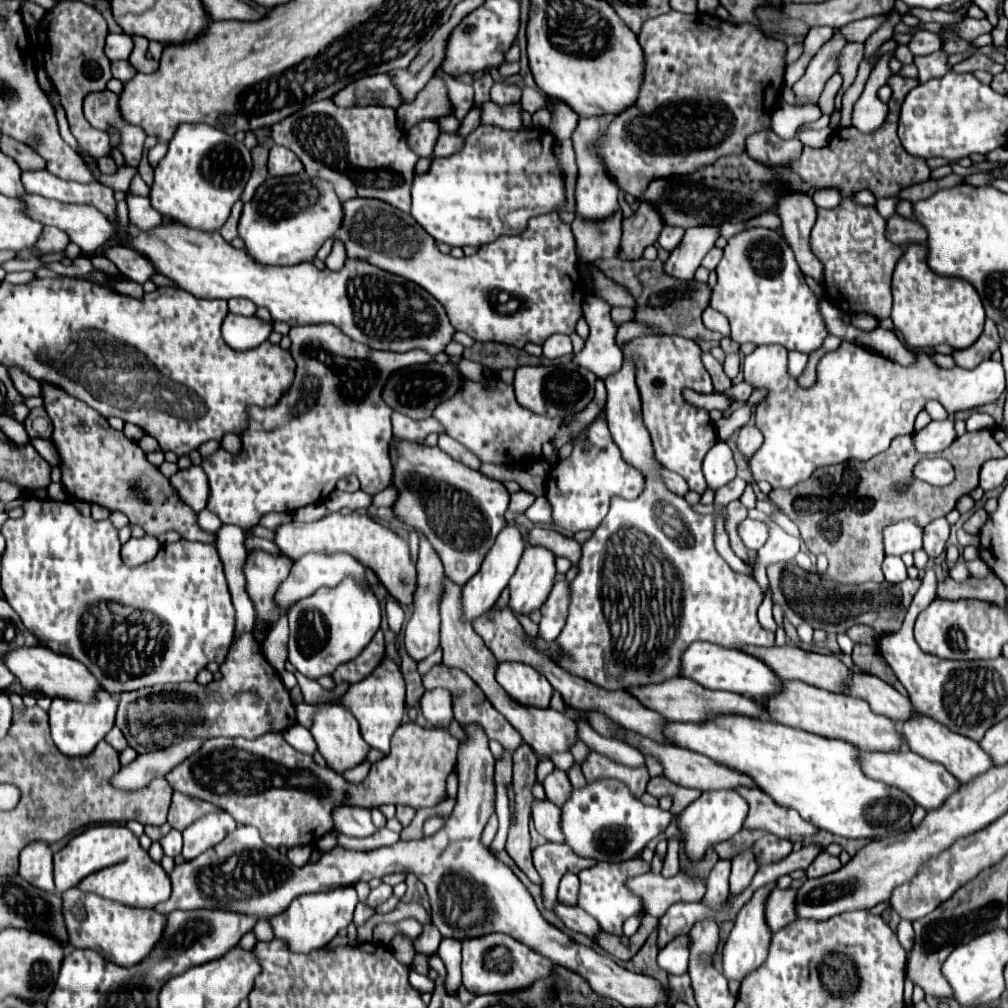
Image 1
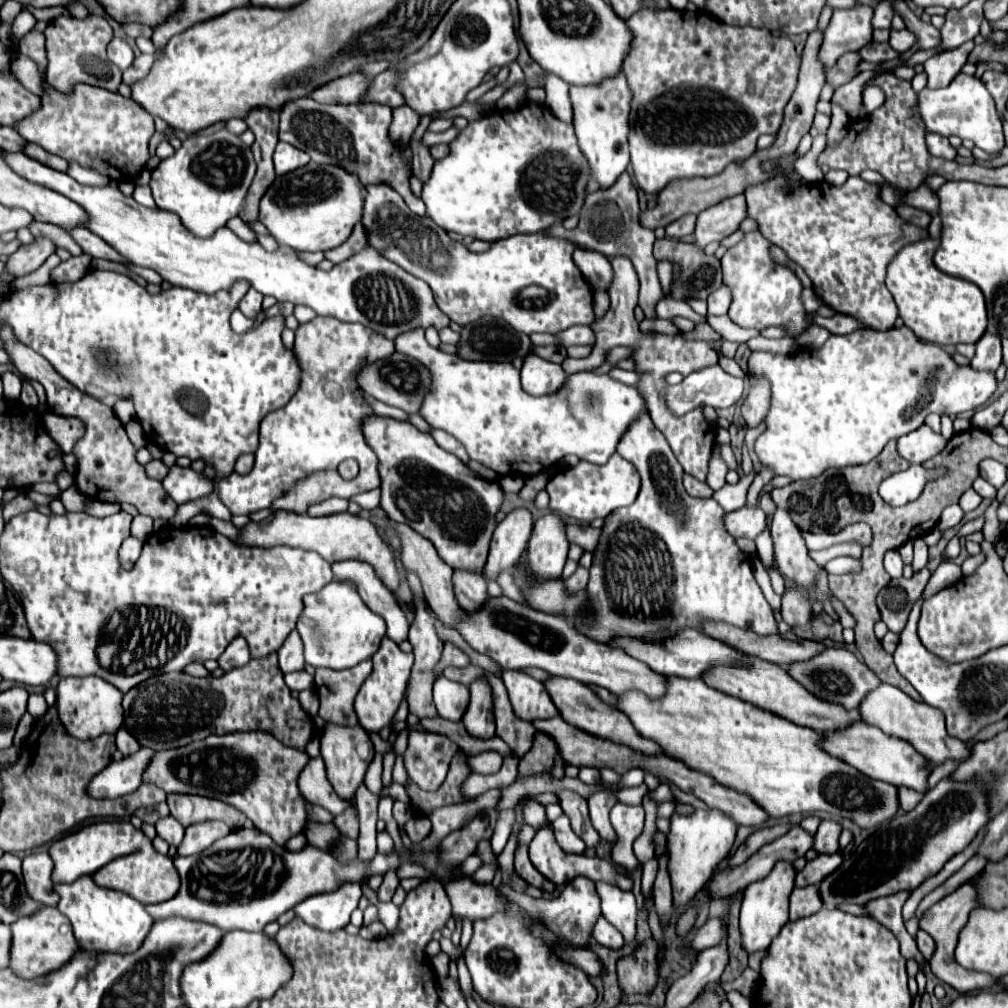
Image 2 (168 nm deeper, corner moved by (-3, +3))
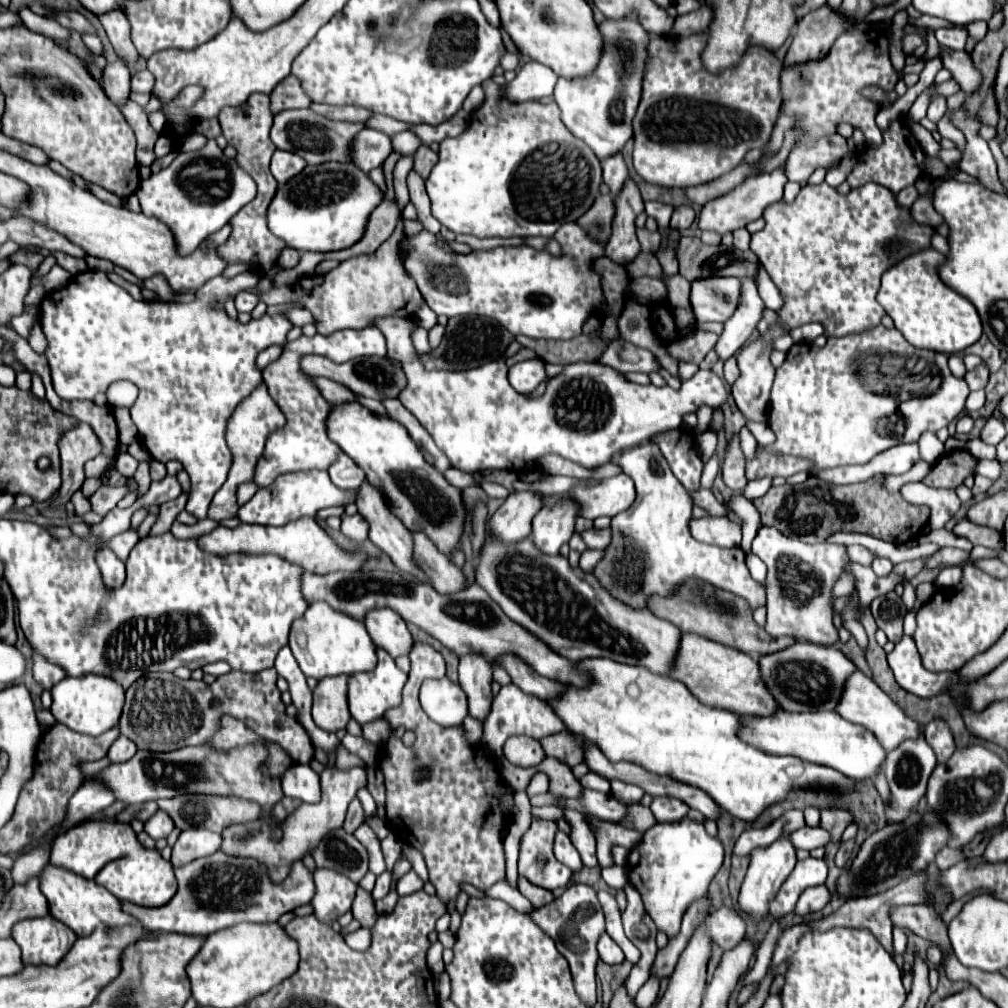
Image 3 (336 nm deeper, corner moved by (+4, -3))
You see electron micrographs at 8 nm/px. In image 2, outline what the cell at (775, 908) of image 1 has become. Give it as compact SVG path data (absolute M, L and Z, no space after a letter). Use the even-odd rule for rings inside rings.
M815 885L807 887L795 887L791 897L789 897L789 921L795 921L797 917L807 917L813 915L821 909L821 897L817 895Z

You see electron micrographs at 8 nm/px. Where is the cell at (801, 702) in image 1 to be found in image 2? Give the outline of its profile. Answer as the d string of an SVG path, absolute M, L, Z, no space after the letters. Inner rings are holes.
M743 655L743 659L749 659L749 671L721 671L721 667L717 667L717 671L709 671L709 675L705 675L703 681L723 693L729 693L731 697L737 697L759 709L771 711L795 725L809 727L819 733L845 729L861 721L861 713L857 709L845 709L839 703L827 703L825 699L819 699L817 695L807 691L801 683L797 683L781 665L765 663L763 659L753 659L747 655Z

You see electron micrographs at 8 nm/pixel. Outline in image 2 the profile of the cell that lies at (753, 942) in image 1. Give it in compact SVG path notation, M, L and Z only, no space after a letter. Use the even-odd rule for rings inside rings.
M777 863L773 871L759 881L749 883L743 891L743 903L741 903L741 919L739 919L739 931L741 931L741 949L747 955L753 955L757 951L765 951L773 937L779 935L781 927L789 921L787 919L787 901L795 885L795 871L791 863Z

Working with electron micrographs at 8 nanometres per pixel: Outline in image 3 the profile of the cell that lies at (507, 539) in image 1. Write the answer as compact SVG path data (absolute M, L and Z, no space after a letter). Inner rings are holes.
M536 491L510 493L508 499L500 505L500 509L488 519L490 531L506 543L516 543L530 537L532 519L538 509L542 509L542 497L544 493Z

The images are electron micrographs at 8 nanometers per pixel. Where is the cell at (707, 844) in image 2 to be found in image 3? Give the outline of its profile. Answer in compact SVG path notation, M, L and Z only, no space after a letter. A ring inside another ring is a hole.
M684 817L682 821L656 823L652 829L648 829L642 835L642 841L638 845L634 845L630 855L628 855L626 875L628 875L630 885L636 887L636 891L640 893L640 897L644 901L644 907L646 907L648 915L652 917L652 921L656 923L658 931L664 931L668 937L674 937L680 931L682 917L684 917L686 909L690 907L690 903L700 899L708 891L708 885L710 885L712 877L718 873L718 869L722 865L722 859L724 859L722 843L716 837L710 837L704 831L702 823L692 821L690 817Z

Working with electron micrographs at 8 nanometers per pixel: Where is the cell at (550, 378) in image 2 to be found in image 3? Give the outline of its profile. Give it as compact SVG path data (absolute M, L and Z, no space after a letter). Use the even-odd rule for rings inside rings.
M530 359L530 361L520 361L510 367L508 371L508 381L518 393L532 393L542 381L546 381L546 371L544 363L540 359Z

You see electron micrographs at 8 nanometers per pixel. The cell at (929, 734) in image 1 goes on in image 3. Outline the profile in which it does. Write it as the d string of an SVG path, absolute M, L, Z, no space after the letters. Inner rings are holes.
M856 669L844 683L844 689L842 689L842 695L840 695L840 701L836 705L836 713L840 717L844 717L846 721L854 723L854 725L860 725L864 729L868 729L876 739L878 743L890 751L890 749L896 749L906 737L916 737L918 735L918 727L916 727L916 721L910 719L870 677L866 677L860 669Z

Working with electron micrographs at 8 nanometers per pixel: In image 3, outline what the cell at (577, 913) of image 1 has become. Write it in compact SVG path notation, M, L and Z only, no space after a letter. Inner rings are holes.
M604 933L600 937L600 943L598 943L598 951L600 951L600 959L608 965L616 965L616 963L622 963L624 961L624 953L622 949Z

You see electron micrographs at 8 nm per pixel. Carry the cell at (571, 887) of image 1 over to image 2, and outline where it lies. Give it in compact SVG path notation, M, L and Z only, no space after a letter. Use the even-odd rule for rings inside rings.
M587 877L571 879L565 885L565 889L559 893L559 897L555 897L555 899L531 899L525 893L509 890L503 885L500 885L499 891L505 893L510 901L523 905L529 913L539 913L541 919L545 921L545 925L551 927L551 931L559 933L563 939L571 941L573 945L587 945L587 937L591 935L593 923L597 921L597 915L601 913L595 883Z

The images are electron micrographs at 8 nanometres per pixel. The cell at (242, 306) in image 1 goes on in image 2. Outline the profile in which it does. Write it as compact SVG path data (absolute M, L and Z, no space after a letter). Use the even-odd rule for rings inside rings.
M249 289L239 303L239 309L245 313L245 317L257 317L261 311L261 301L263 301L263 295L259 291Z

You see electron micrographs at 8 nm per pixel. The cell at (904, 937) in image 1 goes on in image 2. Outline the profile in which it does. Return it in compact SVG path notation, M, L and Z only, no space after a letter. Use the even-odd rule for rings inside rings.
M919 929L919 931L917 931L917 935L915 935L915 941L917 941L917 947L919 947L919 951L923 953L923 957L925 957L925 959L929 959L929 957L931 957L931 953L933 953L933 949L935 949L935 943L933 943L931 935L929 935L929 933L925 933L923 929Z

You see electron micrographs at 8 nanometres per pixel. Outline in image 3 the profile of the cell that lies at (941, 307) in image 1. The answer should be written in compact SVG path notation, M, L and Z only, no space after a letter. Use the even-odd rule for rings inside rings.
M924 249L906 257L882 275L882 287L876 299L910 345L942 353L962 353L980 339L982 323L974 305L938 279L938 267L944 261L946 255L936 249Z

